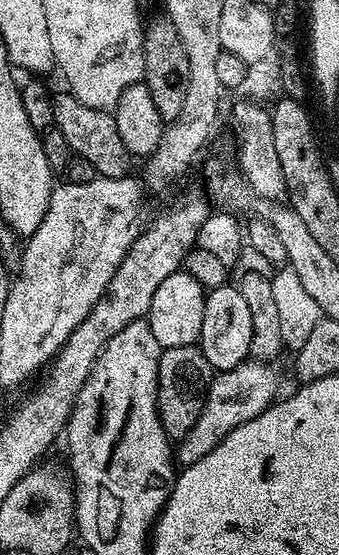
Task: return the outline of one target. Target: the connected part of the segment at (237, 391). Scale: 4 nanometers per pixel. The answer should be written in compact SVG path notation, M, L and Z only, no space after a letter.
M249 360L229 370L219 371L213 377L208 394L204 397L202 412L198 416L198 420L194 420L194 428L190 428L190 432L186 432L184 439L175 443L174 458L181 467L198 464L198 460L202 460L202 456L206 456L206 452L214 452L214 448L218 448L218 444L222 444L222 440L226 440L226 436L230 432L234 432L234 428L246 424L246 420L254 420L263 410L268 409L273 402L277 401L278 395L281 393L281 391L279 392L280 374L274 367L272 362Z

